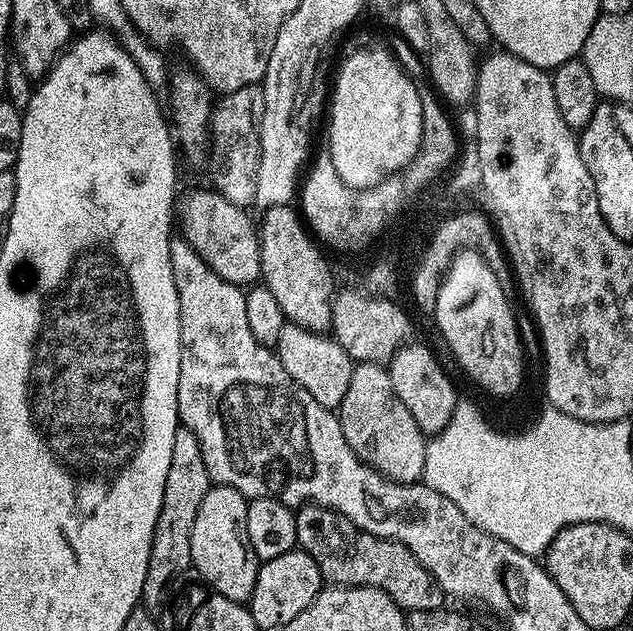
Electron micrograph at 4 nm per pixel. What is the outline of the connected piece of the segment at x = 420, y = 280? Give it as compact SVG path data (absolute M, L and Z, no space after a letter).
M465 210L449 217L440 227L438 225L434 229L430 248L431 250L429 250L425 262L416 265L412 271L413 284L411 288L413 290L413 298L423 313L429 316L434 315L437 294L443 277L446 276L456 253L466 248L479 252L489 268L493 270L493 274L497 276L497 282L500 283L503 293L508 296L514 293L515 278L512 267L508 262L504 249L503 252L501 250L490 222L481 213Z

